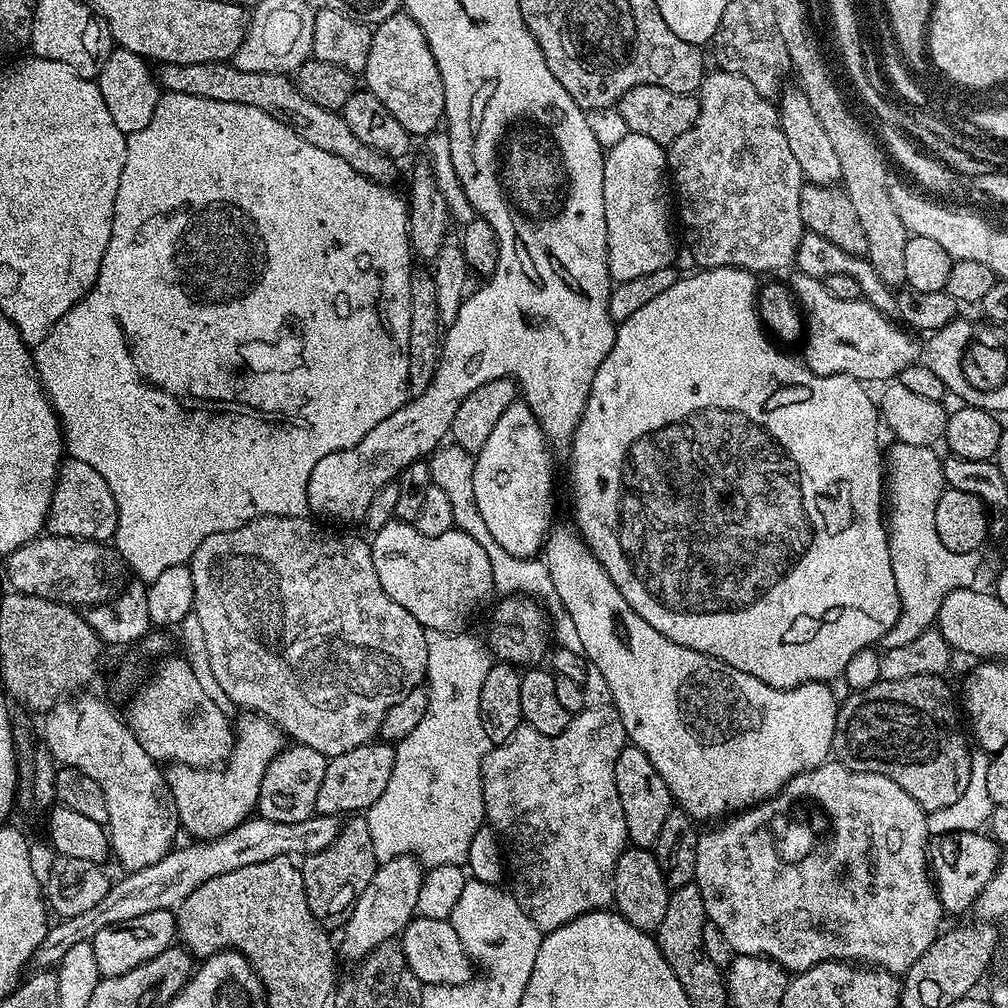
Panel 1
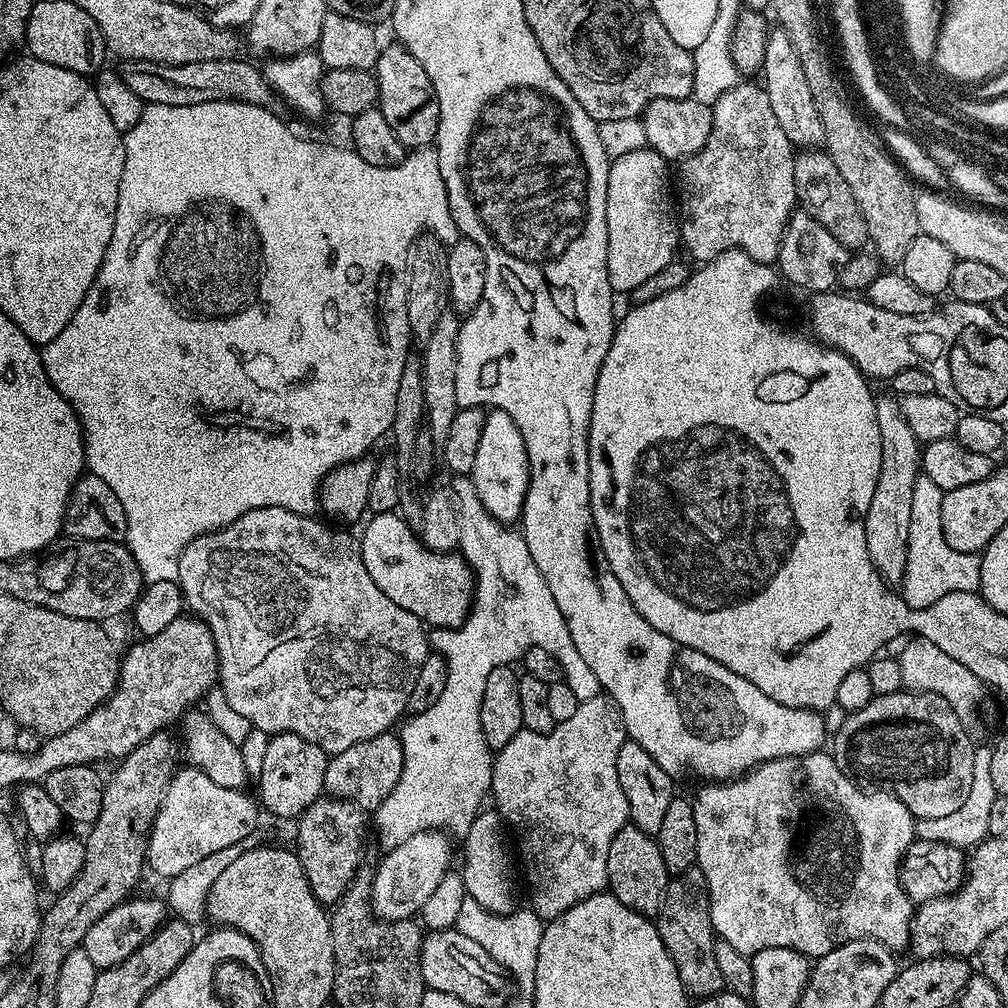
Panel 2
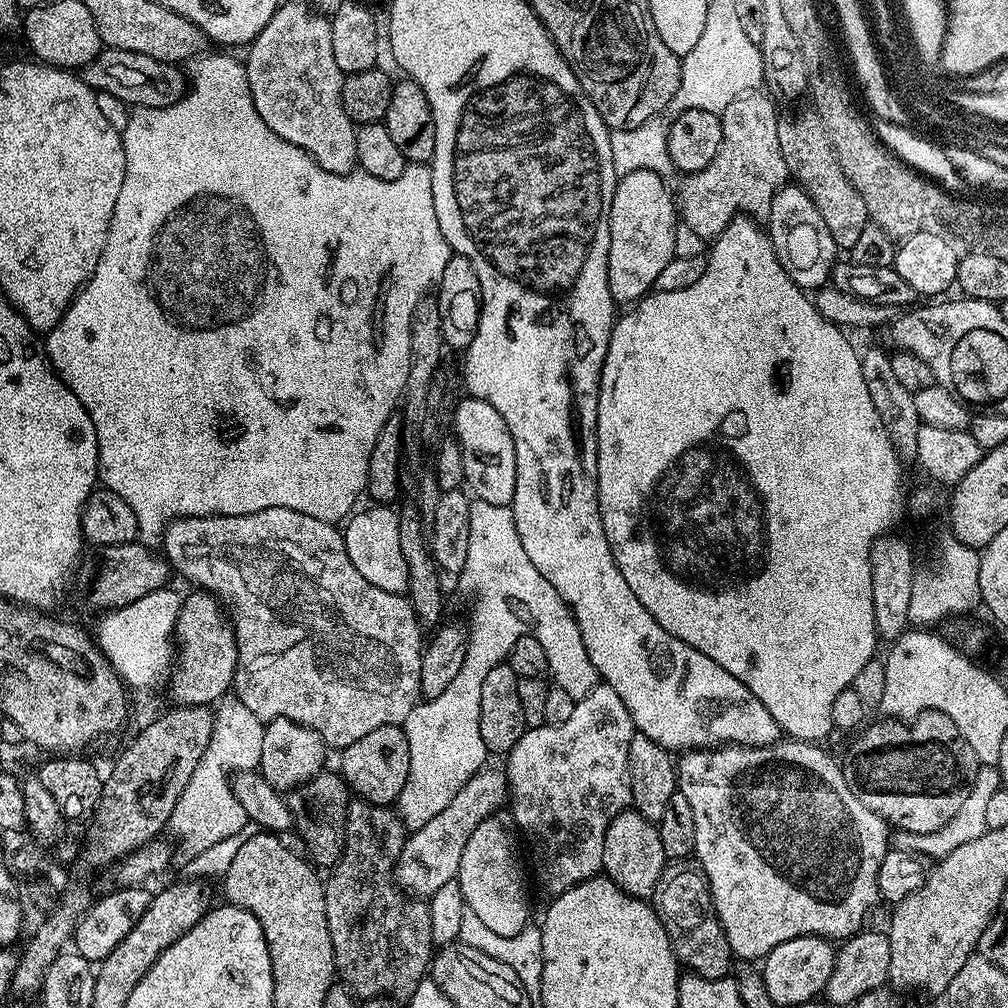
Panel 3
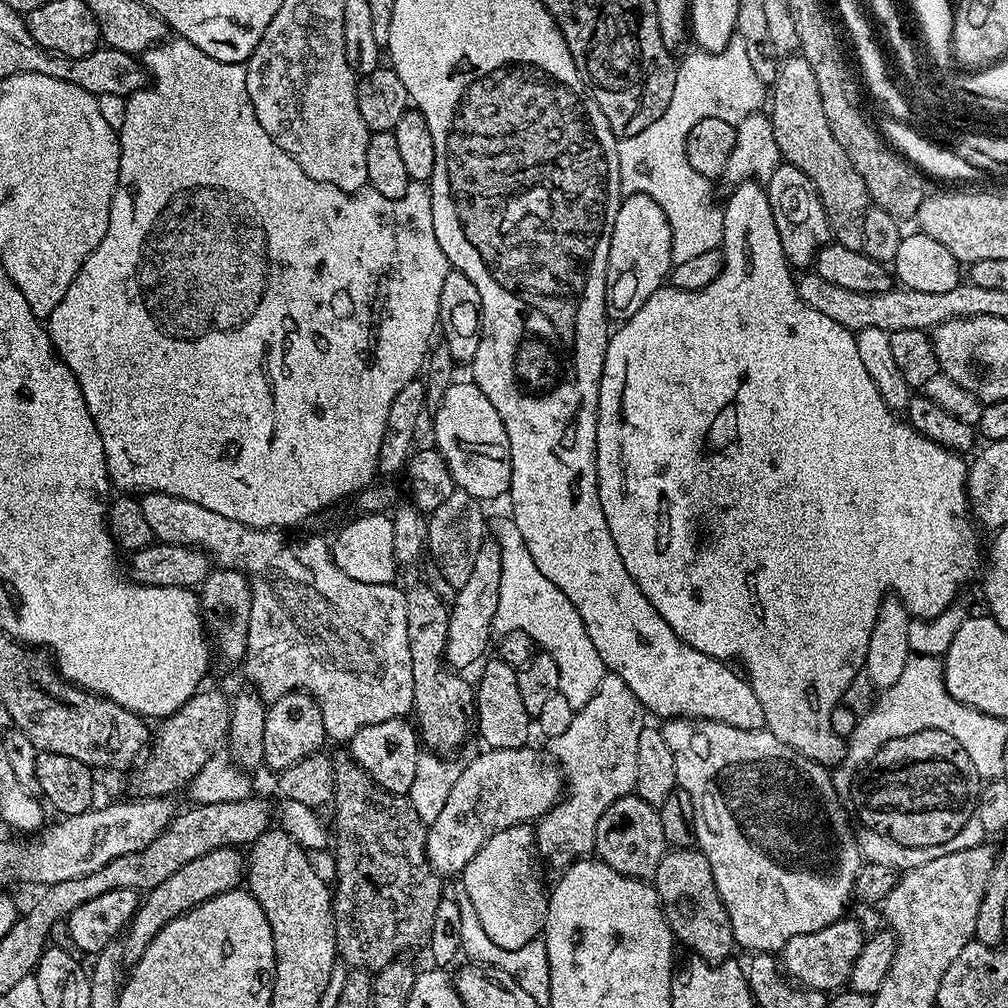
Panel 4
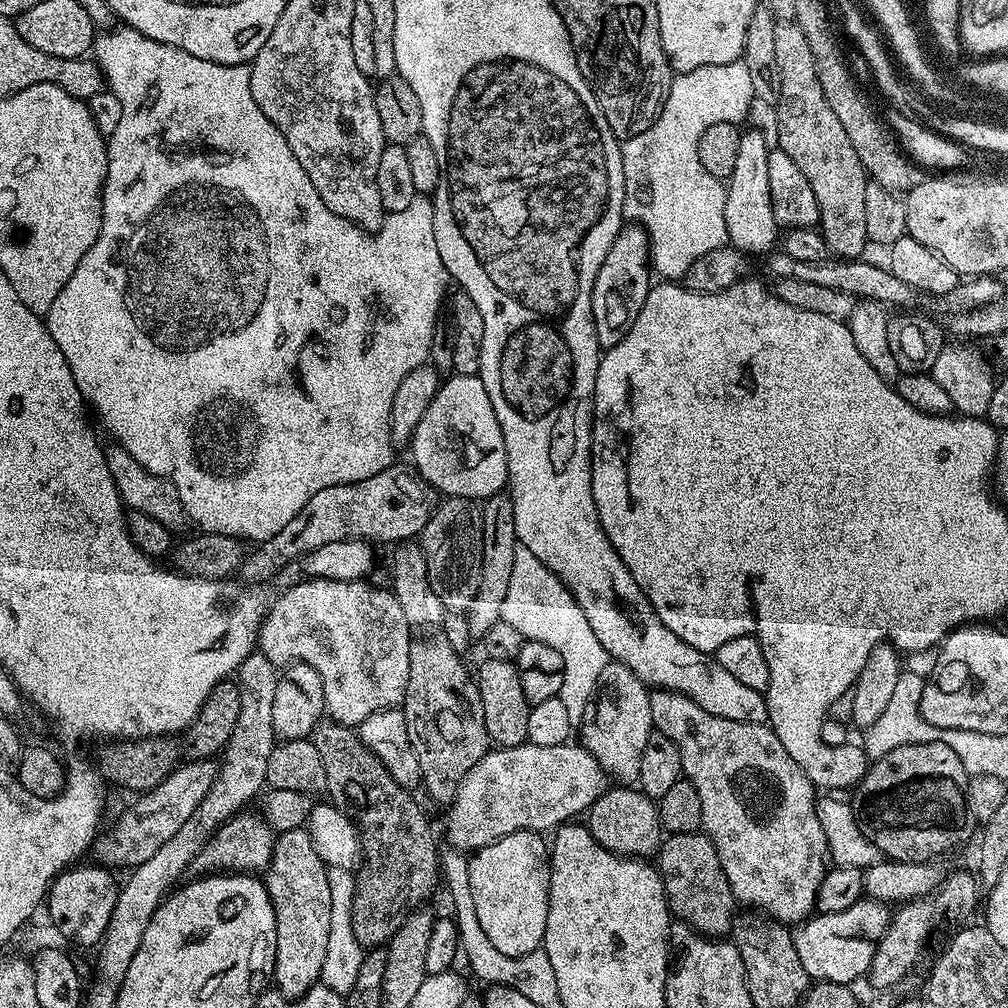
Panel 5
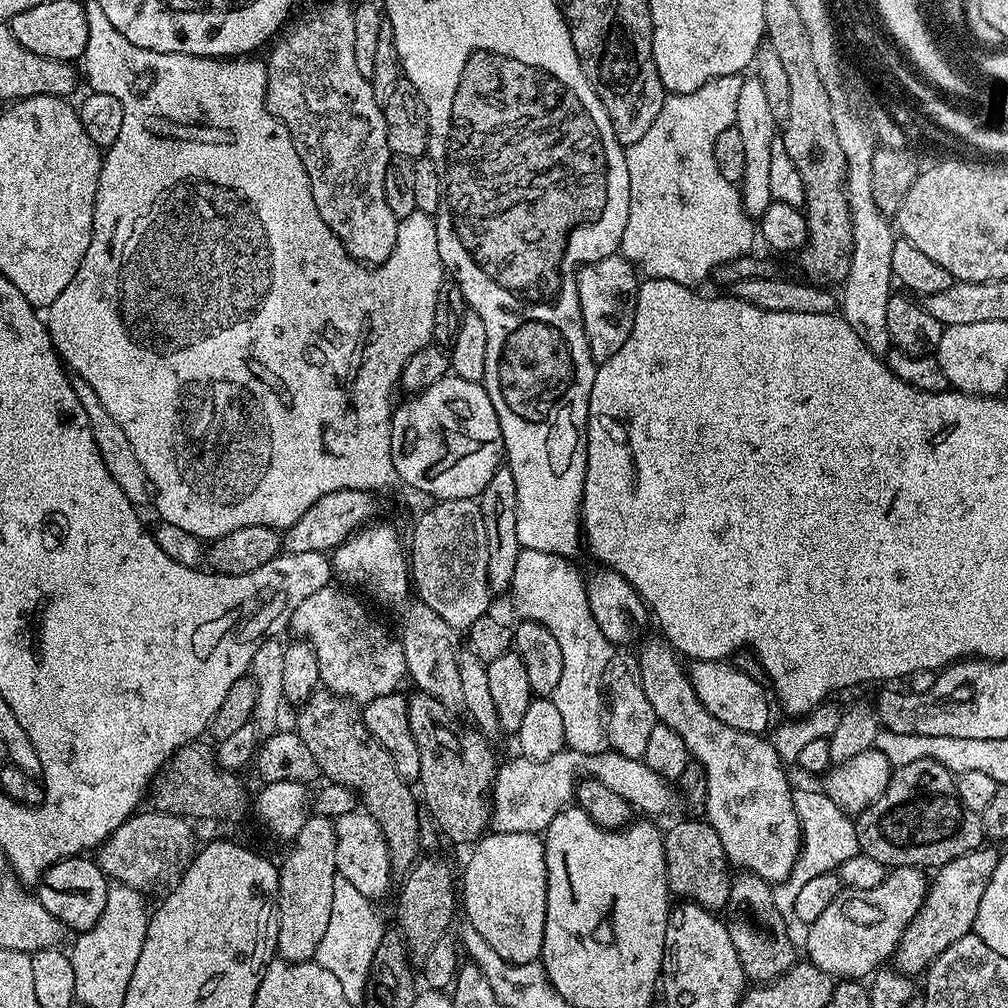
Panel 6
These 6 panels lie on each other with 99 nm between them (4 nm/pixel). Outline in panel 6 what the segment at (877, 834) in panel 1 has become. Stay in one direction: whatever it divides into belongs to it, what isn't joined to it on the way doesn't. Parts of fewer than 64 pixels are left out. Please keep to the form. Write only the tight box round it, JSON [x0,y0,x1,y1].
[638,638,801,886]

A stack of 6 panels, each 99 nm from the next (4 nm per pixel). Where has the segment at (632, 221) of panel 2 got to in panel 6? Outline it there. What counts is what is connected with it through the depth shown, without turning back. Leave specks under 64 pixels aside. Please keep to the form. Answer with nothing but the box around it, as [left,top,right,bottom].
[576,254,640,365]

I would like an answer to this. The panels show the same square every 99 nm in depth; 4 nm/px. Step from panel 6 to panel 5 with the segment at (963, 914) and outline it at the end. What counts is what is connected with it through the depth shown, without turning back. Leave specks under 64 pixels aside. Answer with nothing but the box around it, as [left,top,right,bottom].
[866,872,978,990]

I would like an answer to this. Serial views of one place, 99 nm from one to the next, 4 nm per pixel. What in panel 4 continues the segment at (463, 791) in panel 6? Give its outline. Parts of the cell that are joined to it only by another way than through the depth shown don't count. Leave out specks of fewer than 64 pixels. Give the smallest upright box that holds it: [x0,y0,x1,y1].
[404,582,474,754]

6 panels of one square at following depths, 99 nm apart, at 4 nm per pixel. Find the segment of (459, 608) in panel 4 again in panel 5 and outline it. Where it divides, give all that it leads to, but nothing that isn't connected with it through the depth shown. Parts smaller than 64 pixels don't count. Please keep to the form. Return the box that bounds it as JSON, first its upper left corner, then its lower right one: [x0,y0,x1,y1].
[466,490,518,638]

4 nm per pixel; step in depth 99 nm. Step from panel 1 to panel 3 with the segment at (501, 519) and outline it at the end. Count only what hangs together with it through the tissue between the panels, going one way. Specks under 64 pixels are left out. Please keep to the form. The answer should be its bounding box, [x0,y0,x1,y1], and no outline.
[452,398,516,505]

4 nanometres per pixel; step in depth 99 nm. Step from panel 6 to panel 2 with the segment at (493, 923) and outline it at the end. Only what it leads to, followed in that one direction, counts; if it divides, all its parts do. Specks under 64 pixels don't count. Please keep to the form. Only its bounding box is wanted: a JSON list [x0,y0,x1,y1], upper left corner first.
[463,808,518,914]

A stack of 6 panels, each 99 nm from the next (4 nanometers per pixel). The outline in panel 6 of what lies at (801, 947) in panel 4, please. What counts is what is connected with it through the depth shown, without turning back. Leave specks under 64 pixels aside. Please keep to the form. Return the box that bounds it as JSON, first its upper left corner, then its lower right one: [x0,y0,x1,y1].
[807,868,929,981]

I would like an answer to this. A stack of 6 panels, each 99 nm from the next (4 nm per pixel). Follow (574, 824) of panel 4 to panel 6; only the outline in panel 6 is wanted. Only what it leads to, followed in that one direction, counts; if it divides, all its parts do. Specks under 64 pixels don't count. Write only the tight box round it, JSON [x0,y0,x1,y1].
[604,650,658,760]

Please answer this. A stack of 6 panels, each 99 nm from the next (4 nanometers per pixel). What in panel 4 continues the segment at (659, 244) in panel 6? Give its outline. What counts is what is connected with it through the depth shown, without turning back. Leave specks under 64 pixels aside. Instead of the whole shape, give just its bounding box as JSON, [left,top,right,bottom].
[617,38,766,264]

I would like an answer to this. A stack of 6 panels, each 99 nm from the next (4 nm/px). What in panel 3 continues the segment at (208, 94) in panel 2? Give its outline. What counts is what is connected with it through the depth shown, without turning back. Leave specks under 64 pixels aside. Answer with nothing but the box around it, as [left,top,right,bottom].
[80,48,188,109]

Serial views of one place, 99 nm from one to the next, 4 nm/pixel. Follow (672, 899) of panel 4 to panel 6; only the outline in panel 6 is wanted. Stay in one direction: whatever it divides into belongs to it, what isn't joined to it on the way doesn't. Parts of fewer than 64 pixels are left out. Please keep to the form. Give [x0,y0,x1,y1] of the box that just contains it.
[663,818,733,913]

